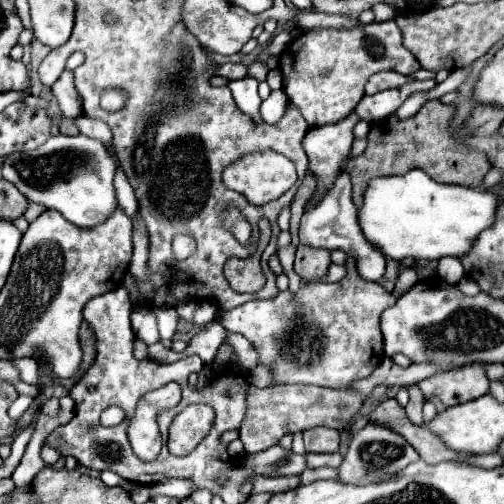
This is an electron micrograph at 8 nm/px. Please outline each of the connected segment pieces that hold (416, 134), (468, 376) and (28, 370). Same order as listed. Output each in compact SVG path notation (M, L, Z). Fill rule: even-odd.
M428 100L418 114L408 120L398 120L390 116L386 120L374 122L370 126L370 142L362 156L352 158L346 164L346 172L354 186L354 204L362 206L368 182L378 176L402 176L414 168L422 168L432 180L442 184L460 184L480 188L486 172L492 168L488 156L474 148L468 148L456 132L452 132L452 120L456 116L454 106L446 106L440 100Z
M468 364L450 372L440 372L430 376L416 386L422 390L424 400L440 398L444 406L456 406L470 400L476 400L488 392L490 380L484 374L480 364Z
M8 358L20 371L20 376L25 382L31 382L36 387L40 387L38 376L38 363L32 358Z

